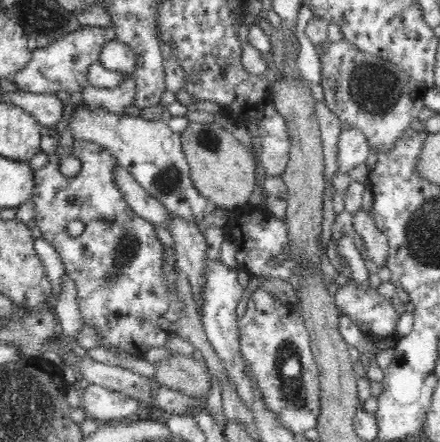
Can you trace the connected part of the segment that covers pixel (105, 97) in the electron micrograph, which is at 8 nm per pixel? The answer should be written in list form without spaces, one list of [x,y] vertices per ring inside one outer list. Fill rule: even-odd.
[[[130,68],[130,73],[126,74],[126,82],[122,81],[120,82],[117,86],[115,86],[113,89],[105,89],[105,88],[99,88],[99,87],[87,87],[84,90],[82,90],[82,96],[83,96],[83,102],[84,104],[88,105],[88,107],[97,107],[98,105],[100,105],[100,107],[102,107],[102,109],[106,109],[106,111],[112,111],[112,113],[116,113],[116,114],[122,114],[124,113],[124,108],[126,108],[127,106],[132,106],[132,104],[135,105],[135,96],[136,96],[136,83],[135,83],[135,77],[134,75],[131,73],[131,68]]]

